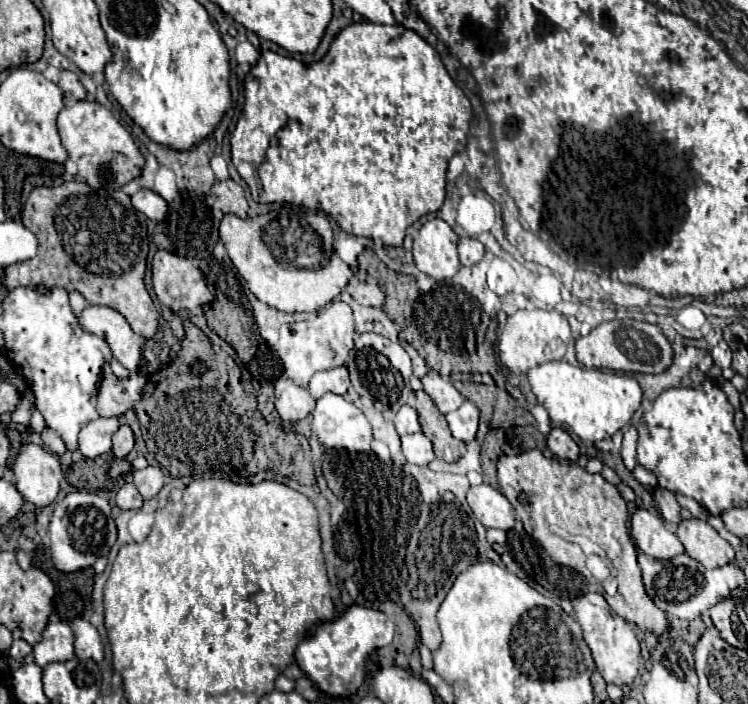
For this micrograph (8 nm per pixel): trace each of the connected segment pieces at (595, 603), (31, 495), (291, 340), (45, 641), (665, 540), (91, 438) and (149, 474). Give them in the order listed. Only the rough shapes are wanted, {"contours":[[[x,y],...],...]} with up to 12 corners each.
{"contours":[[[600,592],[576,622],[606,684],[630,686],[642,660],[632,626]],[[22,446],[12,466],[26,502],[48,506],[60,492],[58,456]],[[334,300],[310,320],[284,324],[274,350],[306,388],[344,364],[352,310]],[[50,622],[34,646],[38,666],[74,658],[74,632]],[[636,510],[630,522],[634,544],[648,556],[670,560],[684,546],[664,520]],[[98,418],[84,426],[78,450],[96,458],[112,448],[118,418]],[[160,466],[134,470],[134,486],[146,500],[164,486]]]}

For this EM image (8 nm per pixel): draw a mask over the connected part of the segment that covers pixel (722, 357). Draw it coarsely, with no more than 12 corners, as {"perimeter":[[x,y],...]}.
{"perimeter":[[724,340],[712,348],[710,356],[720,368],[730,366],[732,352]]}

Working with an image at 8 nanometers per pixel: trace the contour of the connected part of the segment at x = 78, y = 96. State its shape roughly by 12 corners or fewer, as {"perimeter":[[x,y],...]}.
{"perimeter":[[60,72],[66,104],[86,100],[86,88],[74,72]]}

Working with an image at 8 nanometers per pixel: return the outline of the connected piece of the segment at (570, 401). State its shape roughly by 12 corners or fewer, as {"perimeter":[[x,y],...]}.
{"perimeter":[[546,362],[528,372],[551,426],[610,438],[642,402],[634,374]]}

